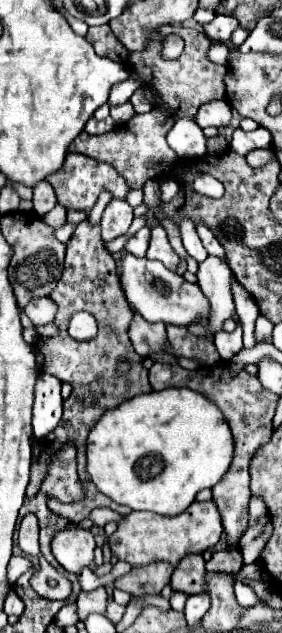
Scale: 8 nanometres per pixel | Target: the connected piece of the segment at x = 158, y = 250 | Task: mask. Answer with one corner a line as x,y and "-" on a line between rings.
162,226
152,228
152,240
150,240
150,248
148,248
146,258
160,260
168,270
172,270
176,274
186,272
186,262
182,258
178,258
178,254
172,250
168,236
166,236
166,230

